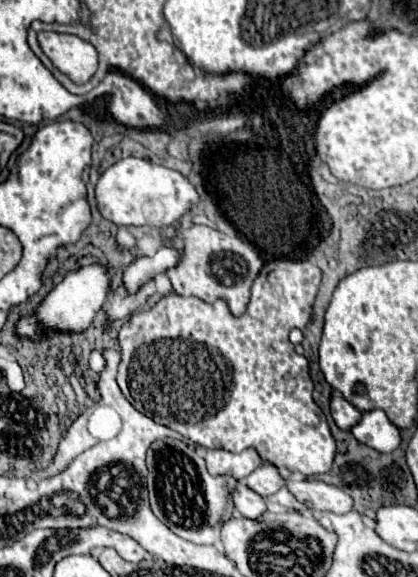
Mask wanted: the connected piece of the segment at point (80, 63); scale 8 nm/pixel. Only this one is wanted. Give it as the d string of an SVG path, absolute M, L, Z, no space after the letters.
M40 32L38 44L52 64L76 84L88 82L98 68L96 48L80 36Z

